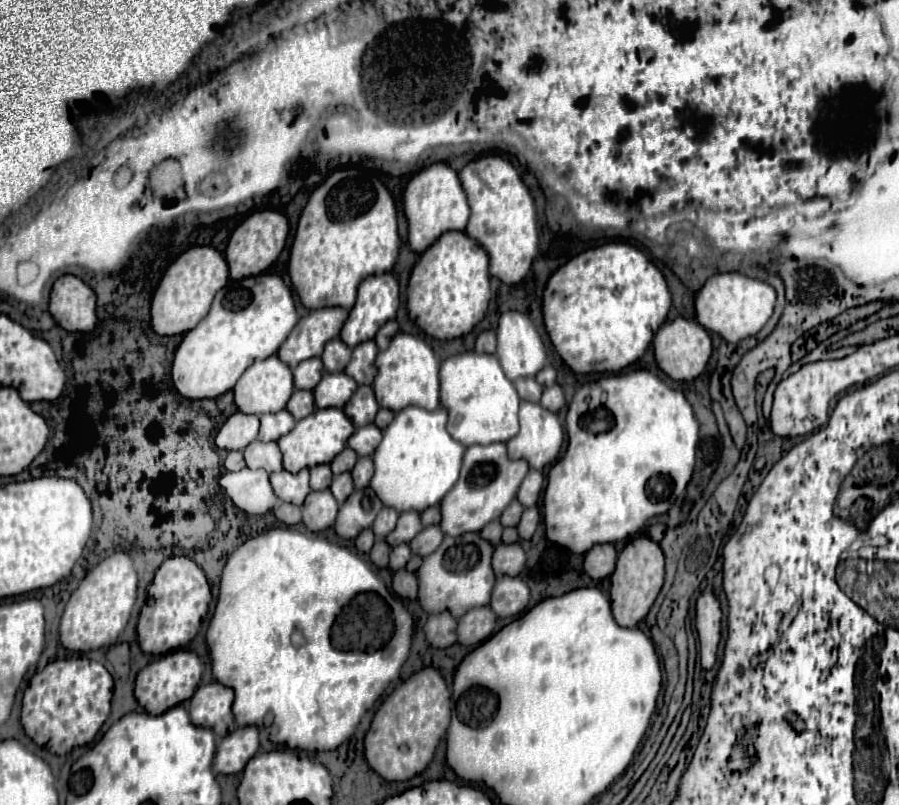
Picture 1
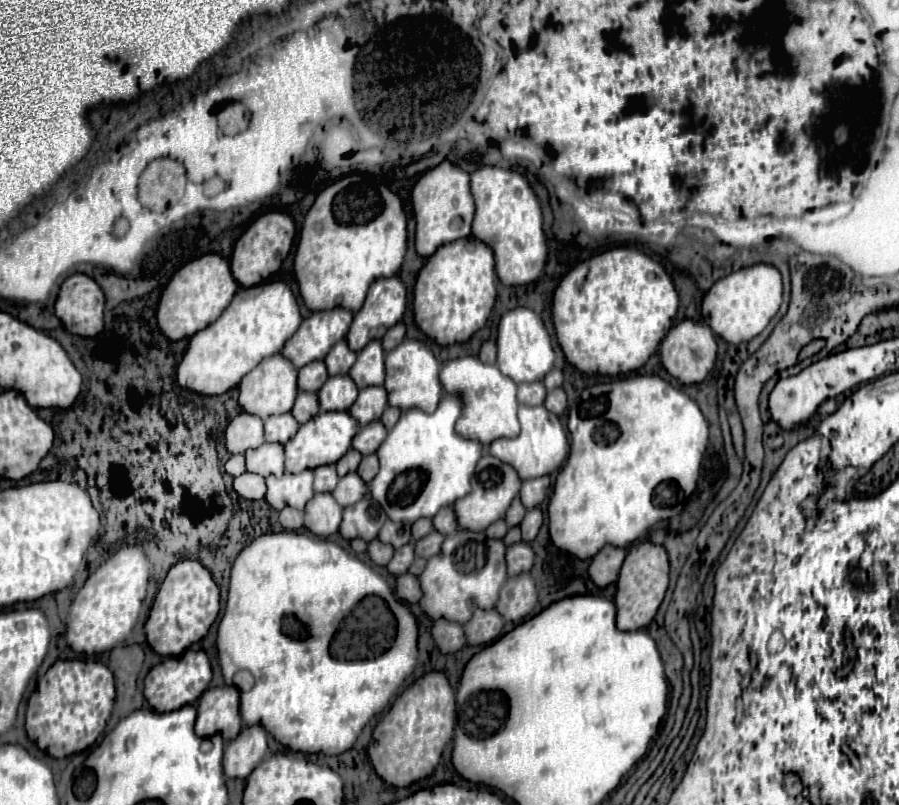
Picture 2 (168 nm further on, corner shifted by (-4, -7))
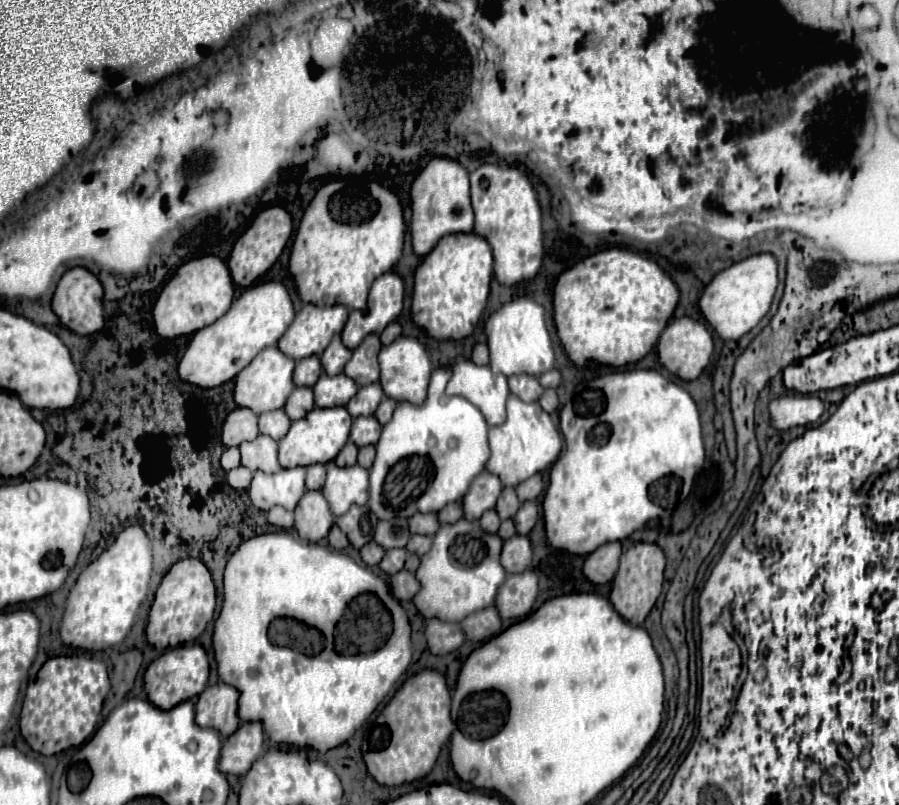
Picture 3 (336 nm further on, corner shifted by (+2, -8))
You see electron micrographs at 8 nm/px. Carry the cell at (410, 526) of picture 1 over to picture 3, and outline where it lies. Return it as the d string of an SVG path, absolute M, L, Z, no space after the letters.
M418 513L408 523L410 523L410 533L420 533L420 535L434 535L440 529L434 513L428 513L428 515Z

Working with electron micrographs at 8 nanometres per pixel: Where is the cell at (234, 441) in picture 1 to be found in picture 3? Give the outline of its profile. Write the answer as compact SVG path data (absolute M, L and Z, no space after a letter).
M234 409L222 427L222 443L226 447L238 447L244 441L258 437L258 415L250 409Z

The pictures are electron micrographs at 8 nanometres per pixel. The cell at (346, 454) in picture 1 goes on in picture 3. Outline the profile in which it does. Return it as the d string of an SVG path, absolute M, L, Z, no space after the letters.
M348 443L344 445L344 449L338 453L338 457L334 459L334 463L338 467L350 467L350 465L356 465L356 455L358 455L358 447Z

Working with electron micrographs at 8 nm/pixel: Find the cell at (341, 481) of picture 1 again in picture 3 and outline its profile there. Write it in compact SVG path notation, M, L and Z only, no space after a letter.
M328 463L328 477L322 493L336 517L340 517L340 513L346 513L350 505L366 505L368 469L360 469L360 465L340 469Z

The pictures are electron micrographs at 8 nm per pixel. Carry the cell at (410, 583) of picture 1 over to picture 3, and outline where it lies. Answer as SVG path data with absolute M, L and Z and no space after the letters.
M400 571L396 575L392 575L392 595L398 599L398 601L410 601L420 589L420 583L416 581L414 573L410 571Z

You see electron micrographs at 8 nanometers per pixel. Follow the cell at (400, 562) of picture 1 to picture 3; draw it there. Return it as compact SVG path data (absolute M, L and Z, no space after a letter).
M390 549L380 561L380 569L388 575L394 575L404 567L404 561L406 561L406 549Z

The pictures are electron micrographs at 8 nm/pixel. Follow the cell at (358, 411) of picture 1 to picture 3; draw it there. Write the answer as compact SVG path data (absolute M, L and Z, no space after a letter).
M372 383L372 385L366 385L366 387L360 387L358 393L352 397L352 401L348 401L346 409L348 413L356 419L356 417L366 417L366 415L374 415L374 411L378 409L380 401L382 401L382 387L380 383Z

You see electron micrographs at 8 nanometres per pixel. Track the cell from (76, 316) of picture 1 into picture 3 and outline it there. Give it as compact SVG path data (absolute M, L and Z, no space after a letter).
M82 267L68 269L62 279L58 281L58 287L54 291L52 299L52 311L58 315L60 323L68 327L70 331L78 335L90 335L104 327L104 309L102 309L102 285L100 281Z

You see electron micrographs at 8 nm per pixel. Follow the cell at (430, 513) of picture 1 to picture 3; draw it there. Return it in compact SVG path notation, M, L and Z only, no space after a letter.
M460 503L446 505L446 507L438 513L440 525L452 525L452 523L456 523L460 517L462 517L462 507L460 507Z

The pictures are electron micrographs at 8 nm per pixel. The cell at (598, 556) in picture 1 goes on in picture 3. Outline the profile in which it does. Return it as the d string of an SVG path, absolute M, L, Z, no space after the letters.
M604 543L600 549L590 553L584 561L584 575L592 583L610 583L612 577L616 575L618 561L622 555L620 543Z

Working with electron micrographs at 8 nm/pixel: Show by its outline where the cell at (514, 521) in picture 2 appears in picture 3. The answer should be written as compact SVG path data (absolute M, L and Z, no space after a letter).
M506 487L504 493L500 495L500 501L496 503L496 511L498 511L500 519L502 519L502 521L504 521L504 519L512 519L518 509L520 509L520 501L518 501L518 497L516 497L514 487L512 487L512 489Z

